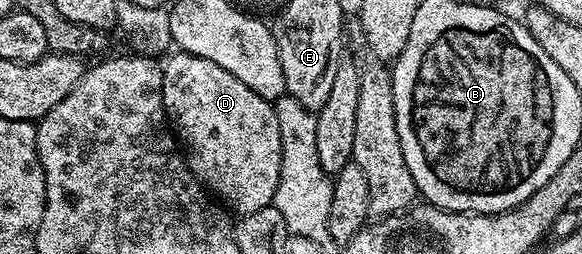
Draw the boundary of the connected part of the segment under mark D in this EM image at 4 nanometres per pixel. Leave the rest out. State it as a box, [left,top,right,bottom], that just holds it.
[163,53,281,216]

